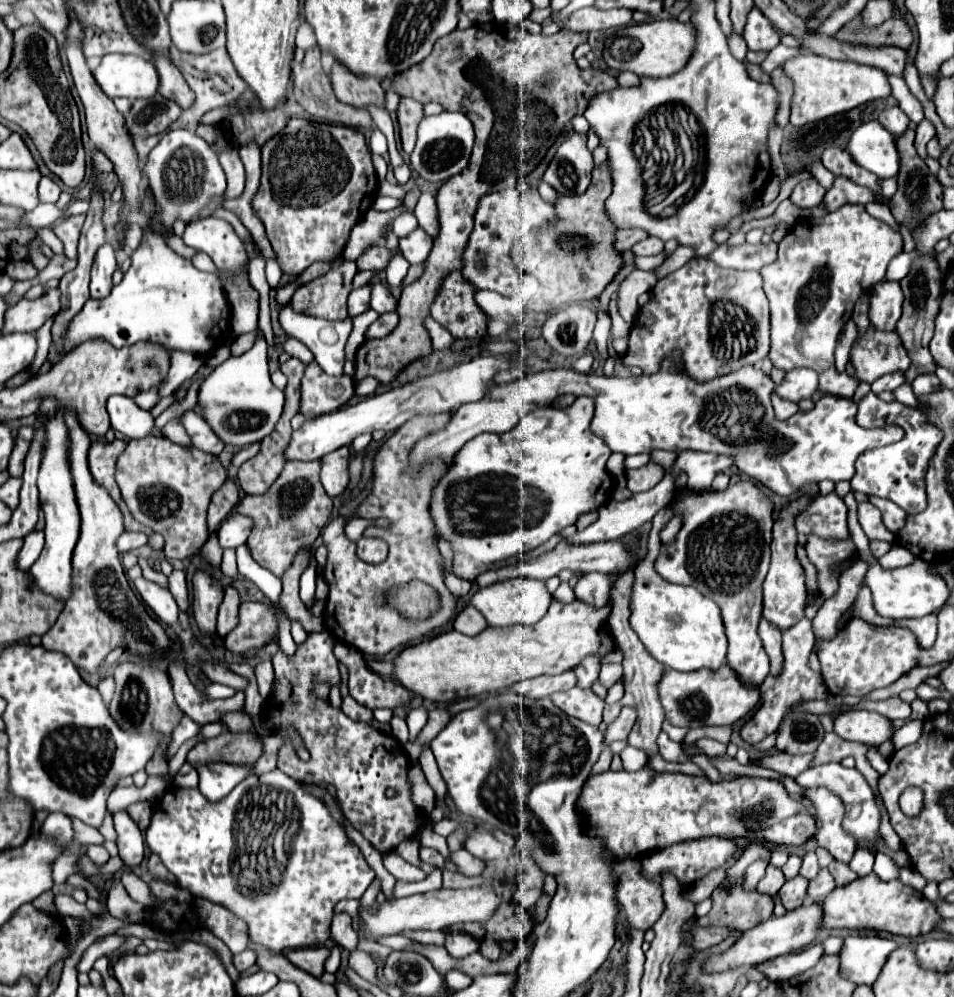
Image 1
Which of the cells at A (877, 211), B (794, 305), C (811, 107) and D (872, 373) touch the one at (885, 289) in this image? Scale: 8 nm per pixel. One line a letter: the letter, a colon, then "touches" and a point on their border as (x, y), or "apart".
A: apart
B: touches (875, 284)
C: apart
D: touches (881, 329)

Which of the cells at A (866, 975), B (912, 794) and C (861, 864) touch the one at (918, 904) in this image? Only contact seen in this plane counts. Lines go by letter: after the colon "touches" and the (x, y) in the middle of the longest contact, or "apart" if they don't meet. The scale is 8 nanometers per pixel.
A: touches (888, 935)
B: apart
C: touches (865, 876)

